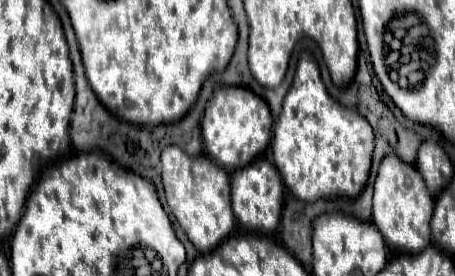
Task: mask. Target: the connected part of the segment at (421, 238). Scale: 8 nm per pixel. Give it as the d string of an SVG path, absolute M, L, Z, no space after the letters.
M384 157L376 183L372 223L384 237L384 243L396 251L418 253L430 245L430 219L434 197L424 189L424 179L414 165L404 165L398 157Z

